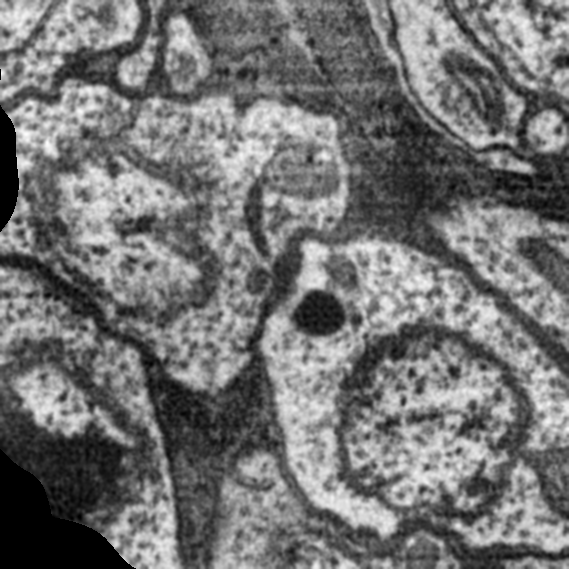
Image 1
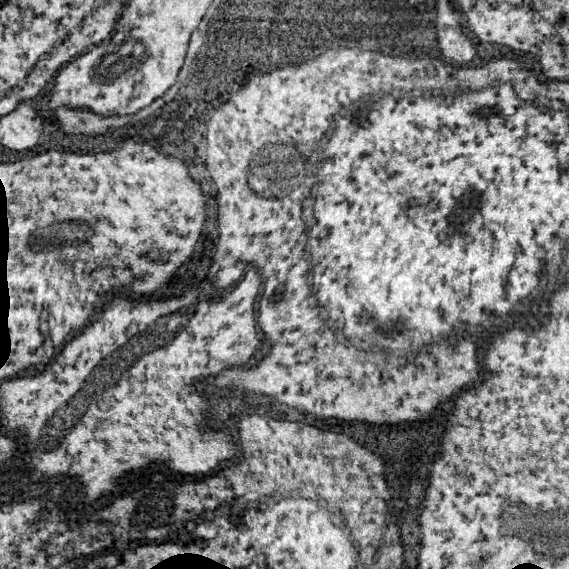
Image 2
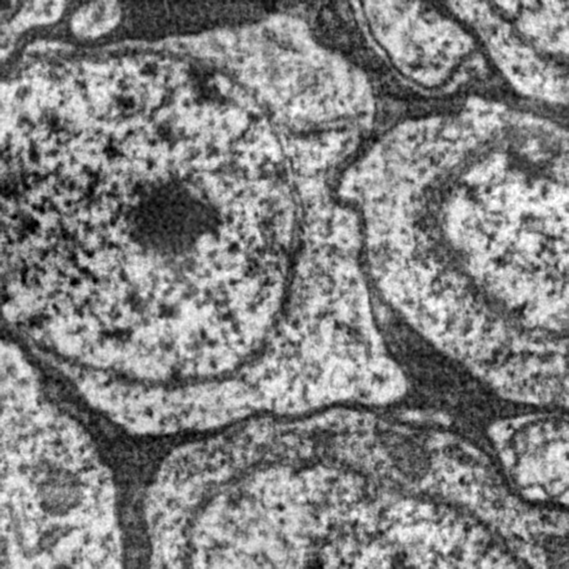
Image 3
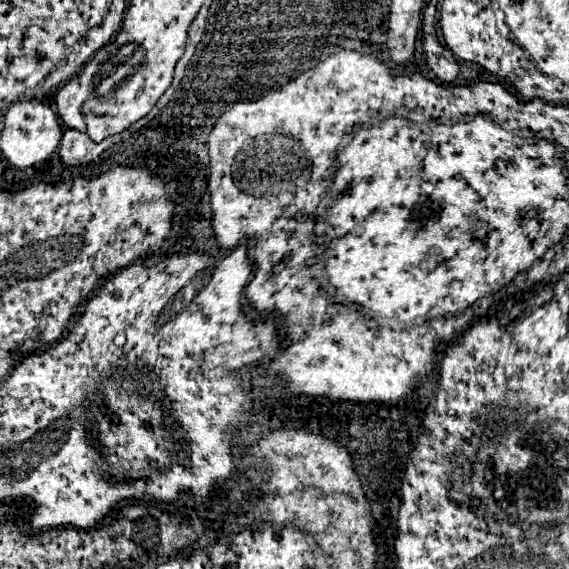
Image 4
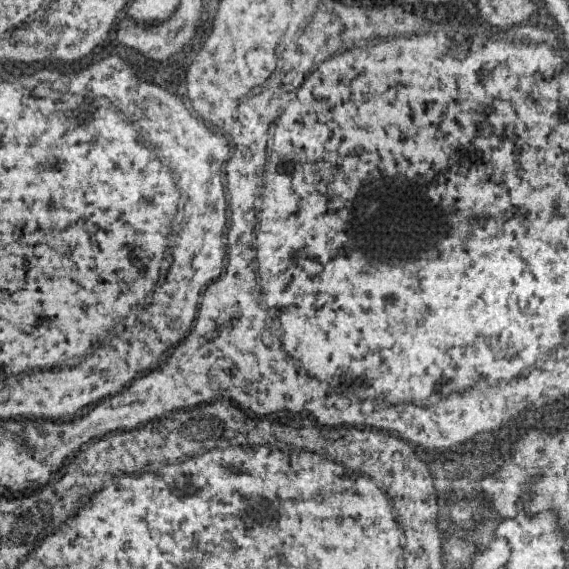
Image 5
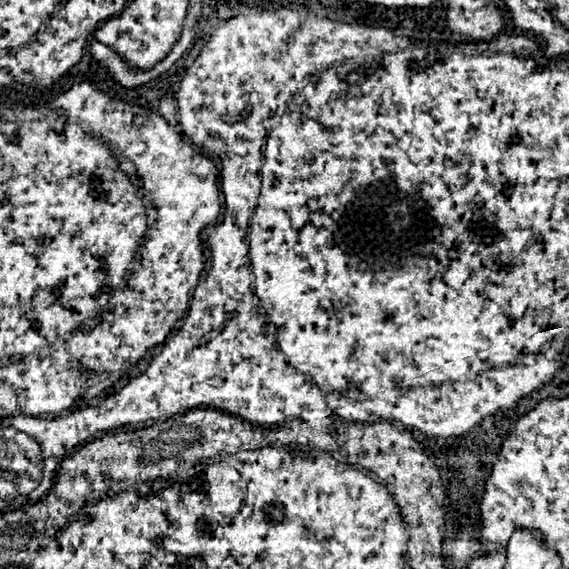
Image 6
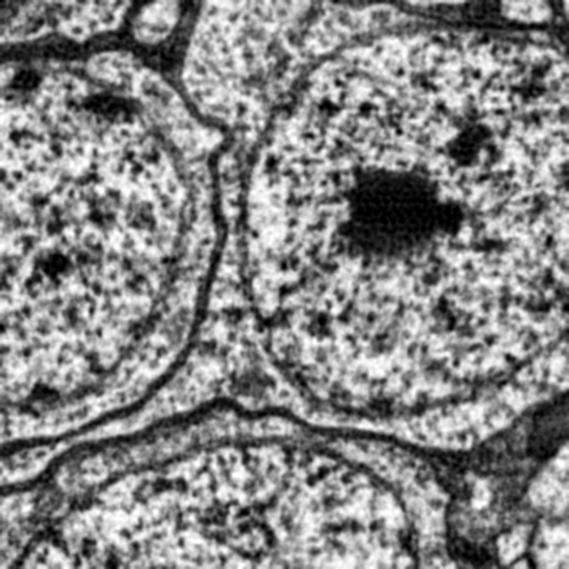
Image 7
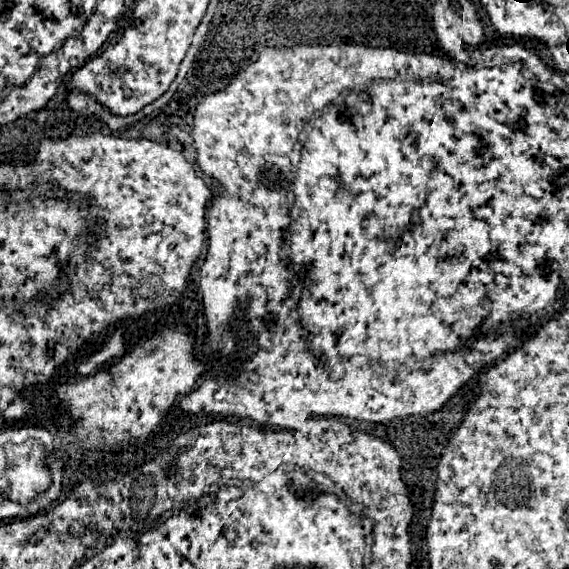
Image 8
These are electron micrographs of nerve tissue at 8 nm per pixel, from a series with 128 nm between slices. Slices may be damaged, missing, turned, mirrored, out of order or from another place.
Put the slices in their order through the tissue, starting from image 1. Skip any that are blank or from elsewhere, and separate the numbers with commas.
1, 4, 2, 8, 3, 6, 5, 7

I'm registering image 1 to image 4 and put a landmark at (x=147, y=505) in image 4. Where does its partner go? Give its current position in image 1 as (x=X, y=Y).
(x=423, y=506)

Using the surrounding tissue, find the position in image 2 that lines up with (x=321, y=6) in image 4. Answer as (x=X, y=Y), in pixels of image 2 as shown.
(x=310, y=17)

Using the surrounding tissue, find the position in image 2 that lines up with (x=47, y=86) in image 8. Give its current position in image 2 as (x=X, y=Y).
(x=47, y=76)

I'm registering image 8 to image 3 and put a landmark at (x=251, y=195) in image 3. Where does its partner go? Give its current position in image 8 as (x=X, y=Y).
(x=316, y=211)

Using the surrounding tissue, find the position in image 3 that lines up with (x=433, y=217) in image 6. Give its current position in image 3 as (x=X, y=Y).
(x=122, y=211)

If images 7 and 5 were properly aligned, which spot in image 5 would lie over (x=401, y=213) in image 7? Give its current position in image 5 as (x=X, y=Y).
(x=399, y=223)

